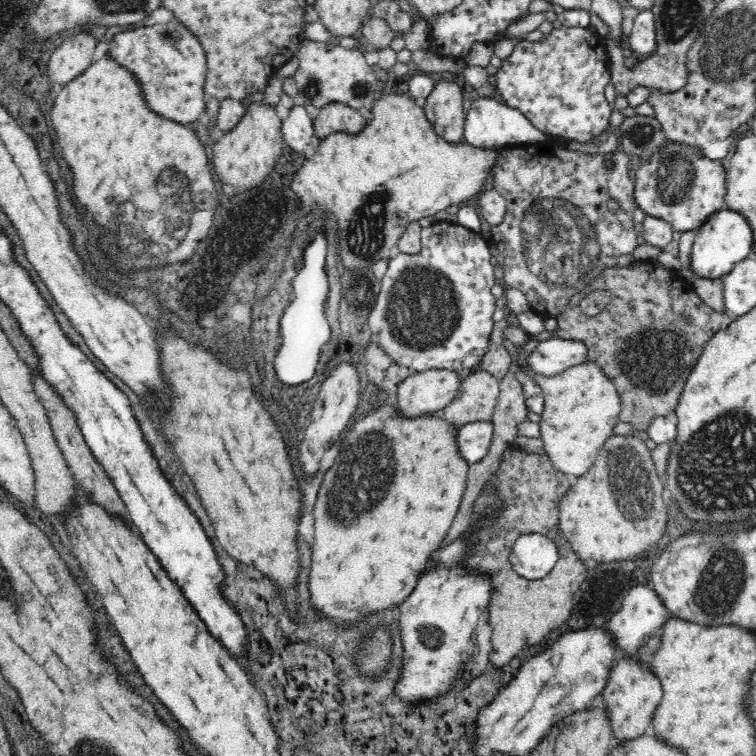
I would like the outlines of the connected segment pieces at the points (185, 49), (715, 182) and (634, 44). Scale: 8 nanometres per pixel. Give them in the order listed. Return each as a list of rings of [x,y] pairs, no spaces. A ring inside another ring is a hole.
[[[178,19],[166,24],[154,24],[124,31],[113,36],[106,52],[121,66],[136,75],[142,84],[148,109],[165,119],[186,124],[206,112],[206,54],[198,38]]]
[[[666,139],[658,152],[640,163],[635,173],[635,203],[647,215],[667,220],[675,231],[699,229],[708,217],[724,206],[727,193],[725,167],[718,160],[706,158],[699,148]]]
[[[650,9],[641,10],[635,18],[632,32],[626,35],[628,51],[636,53],[636,56],[645,56],[654,52],[657,47],[655,29],[655,16]]]

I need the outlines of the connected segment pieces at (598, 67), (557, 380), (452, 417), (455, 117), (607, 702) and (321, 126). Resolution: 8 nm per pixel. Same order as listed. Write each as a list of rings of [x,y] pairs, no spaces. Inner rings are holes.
[[[562,26],[544,34],[541,41],[531,42],[523,39],[518,42],[510,56],[502,60],[502,65],[498,68],[494,94],[506,105],[520,111],[528,122],[550,136],[551,141],[592,142],[594,138],[608,131],[610,126],[610,114],[613,110],[604,97],[604,88],[611,82],[612,70],[609,62],[603,36],[589,28]]]
[[[588,360],[554,376],[537,375],[535,381],[544,393],[542,419],[538,422],[544,452],[564,474],[586,474],[606,440],[615,434],[614,426],[622,411],[616,385],[598,363]]]
[[[486,371],[466,373],[457,397],[440,412],[448,423],[460,428],[476,421],[491,421],[495,412],[500,381]]]
[[[440,79],[426,98],[424,113],[436,133],[450,143],[464,142],[465,114],[462,90],[453,81]]]
[[[638,652],[632,656],[618,657],[611,668],[606,688],[604,688],[600,699],[606,708],[606,713],[608,713],[612,735],[619,744],[642,736],[646,732],[651,732],[652,716],[662,700],[662,694],[664,691],[662,691],[660,679],[656,677],[656,673],[650,667],[640,663]]]
[[[330,103],[320,109],[313,123],[314,134],[323,139],[339,132],[359,133],[367,125],[367,120],[358,109],[342,103]]]

